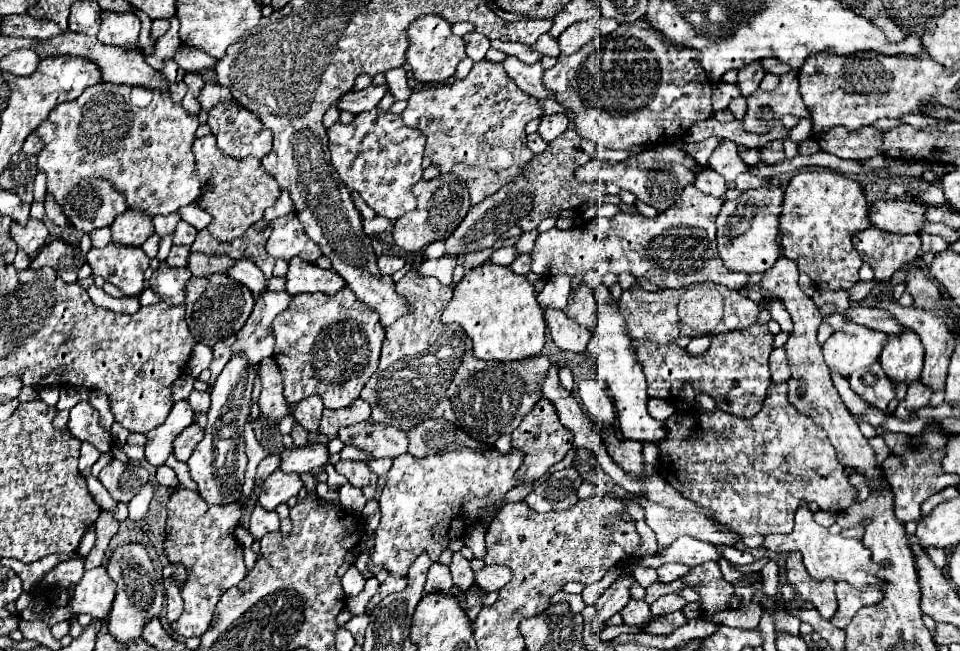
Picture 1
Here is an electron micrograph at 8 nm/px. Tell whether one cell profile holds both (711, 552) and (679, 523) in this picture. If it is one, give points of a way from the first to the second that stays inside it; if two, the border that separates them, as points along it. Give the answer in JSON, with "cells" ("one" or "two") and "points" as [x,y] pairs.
{"cells":"two","points":[[658,553],[661,553],[663,549],[668,548],[668,546],[672,545],[678,538],[684,536],[697,538],[698,540],[717,545]]}

